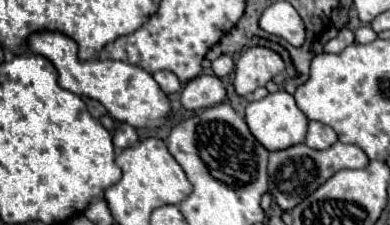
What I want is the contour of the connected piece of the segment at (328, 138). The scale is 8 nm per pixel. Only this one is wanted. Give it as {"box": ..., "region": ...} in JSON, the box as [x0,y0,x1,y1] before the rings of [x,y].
{"box":[305,122,337,150],"region":[[[309,122],[309,132],[307,132],[307,138],[305,138],[305,144],[309,148],[315,148],[315,150],[325,150],[329,148],[331,144],[337,142],[337,134],[333,128],[321,124],[321,122]]]}

